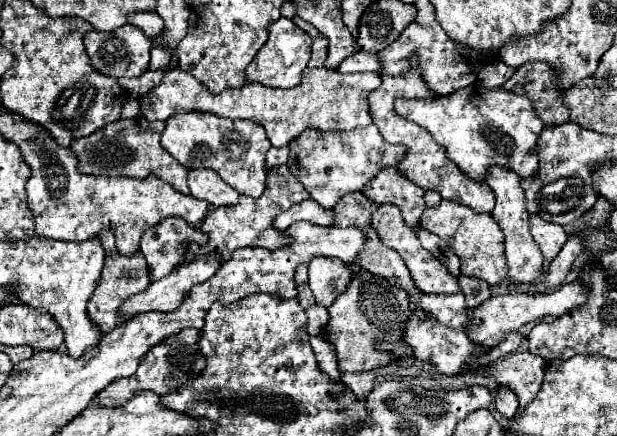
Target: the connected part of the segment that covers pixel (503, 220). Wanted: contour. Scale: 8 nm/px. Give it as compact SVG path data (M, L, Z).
M491 166L485 176L485 182L489 184L489 188L493 190L493 194L497 198L493 218L497 220L497 224L501 226L501 230L505 234L505 256L507 256L507 264L509 264L509 278L515 282L539 282L545 274L543 256L541 256L537 244L531 240L529 212L527 212L527 204L525 204L525 192L523 192L519 180L521 178L513 170L501 168L501 166Z

